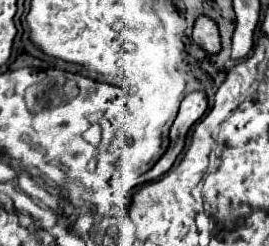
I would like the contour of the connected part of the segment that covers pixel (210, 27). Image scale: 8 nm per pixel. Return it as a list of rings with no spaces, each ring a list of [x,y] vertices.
[[[200,16],[192,30],[192,42],[196,42],[208,56],[218,54],[220,52],[220,36],[218,36],[216,24],[210,18]]]

